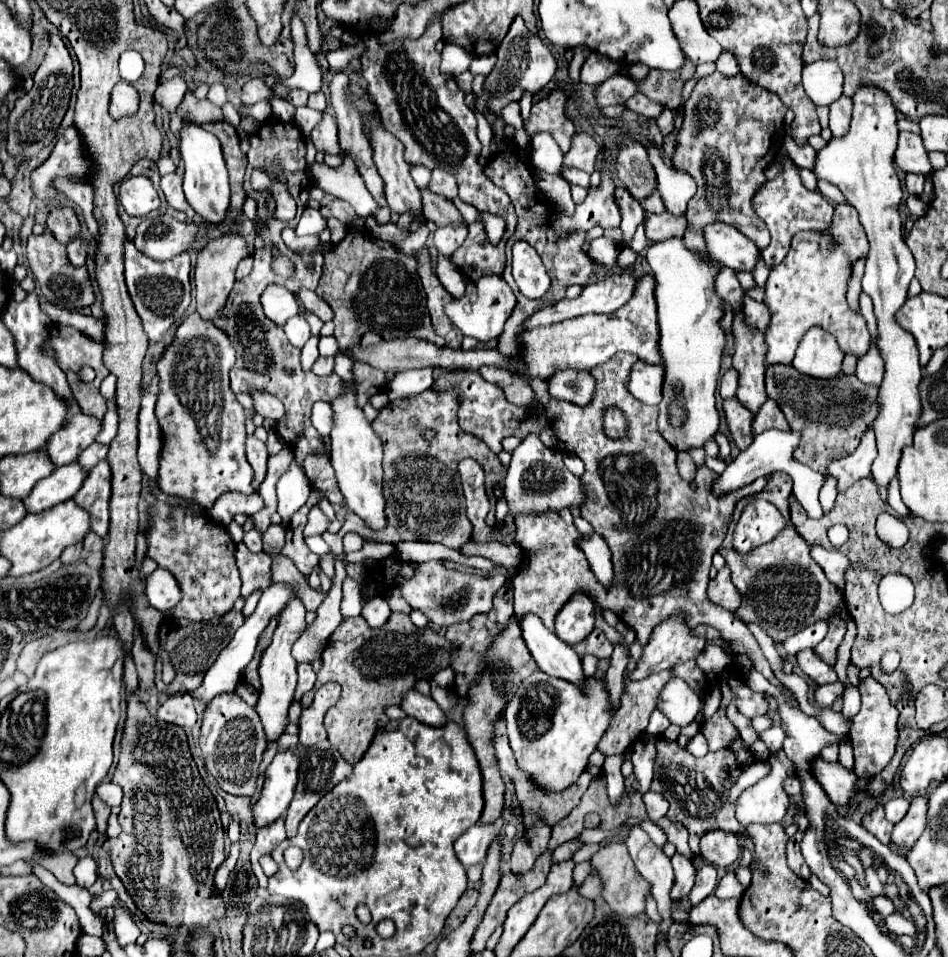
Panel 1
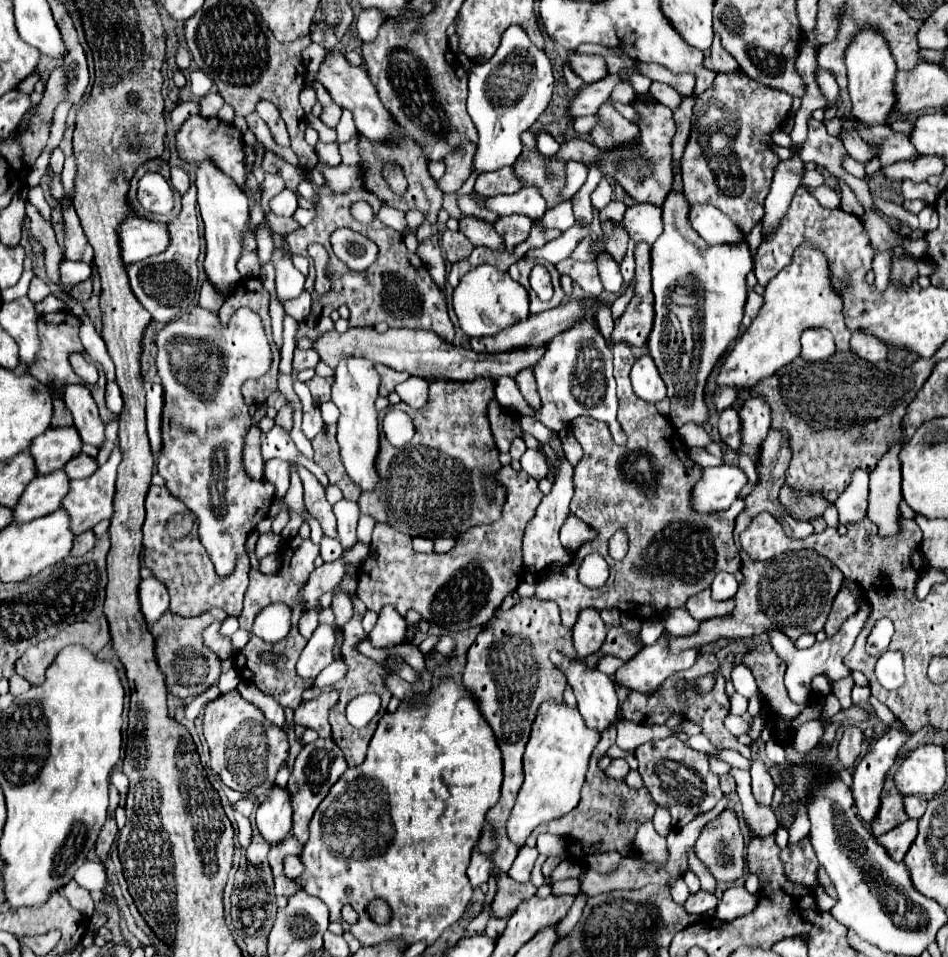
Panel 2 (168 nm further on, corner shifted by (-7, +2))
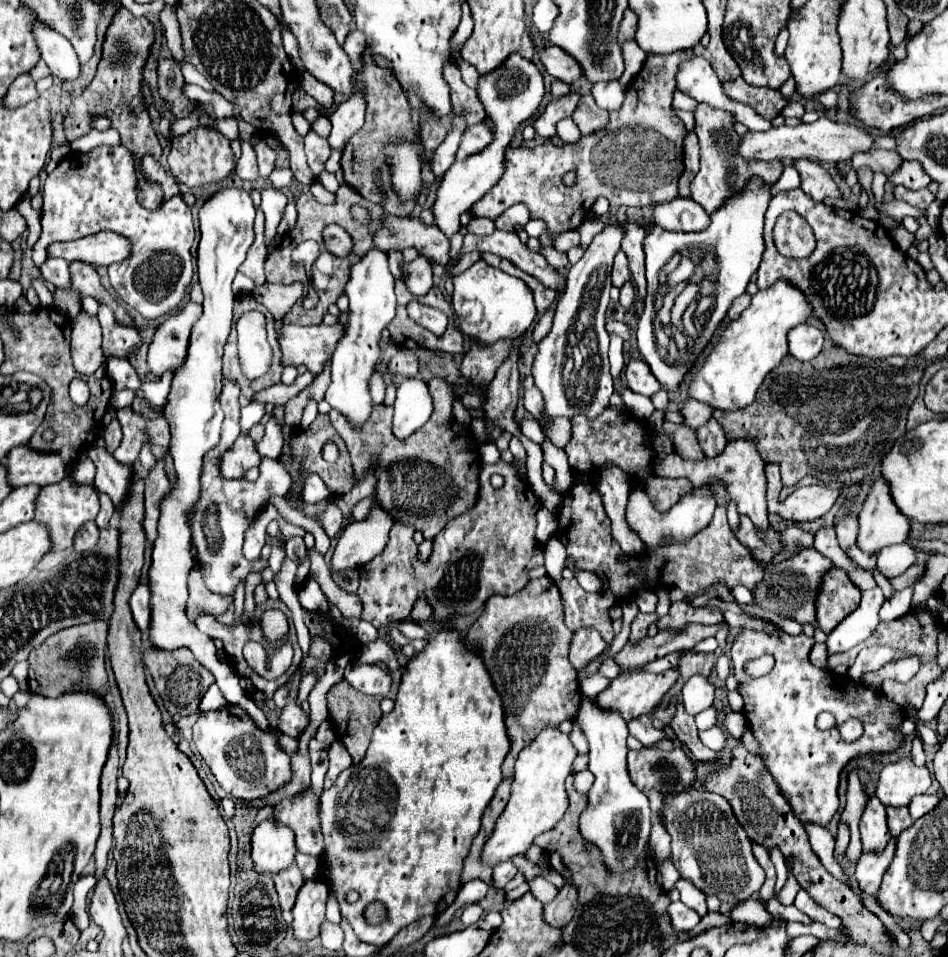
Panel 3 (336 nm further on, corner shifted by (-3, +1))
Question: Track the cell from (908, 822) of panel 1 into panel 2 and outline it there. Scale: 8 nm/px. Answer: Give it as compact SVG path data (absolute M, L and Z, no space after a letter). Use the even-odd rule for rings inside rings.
M907 819L899 827L895 827L893 831L877 839L895 861L903 861L903 857L907 855L907 847L911 847L911 843L915 841L915 831L919 831L917 825L919 825L919 819Z

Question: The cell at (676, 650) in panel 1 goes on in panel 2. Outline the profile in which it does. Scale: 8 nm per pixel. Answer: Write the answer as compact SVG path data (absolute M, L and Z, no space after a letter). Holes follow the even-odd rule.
M663 633L653 645L643 647L633 659L629 659L621 669L617 669L617 683L627 689L653 693L669 675L681 669L689 669L701 649L685 649L681 653L671 653L669 637Z

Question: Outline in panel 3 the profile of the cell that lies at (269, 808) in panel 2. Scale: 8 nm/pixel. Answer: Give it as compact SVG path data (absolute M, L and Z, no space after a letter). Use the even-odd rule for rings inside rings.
M273 820L255 828L251 838L251 860L259 874L277 874L295 862L295 834Z

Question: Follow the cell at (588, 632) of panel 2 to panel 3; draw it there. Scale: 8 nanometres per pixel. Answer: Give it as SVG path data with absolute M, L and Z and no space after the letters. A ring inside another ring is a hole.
M581 628L573 634L571 640L571 650L569 650L569 660L577 670L583 670L587 664L591 664L597 656L603 654L607 648L605 640L595 632L593 628Z

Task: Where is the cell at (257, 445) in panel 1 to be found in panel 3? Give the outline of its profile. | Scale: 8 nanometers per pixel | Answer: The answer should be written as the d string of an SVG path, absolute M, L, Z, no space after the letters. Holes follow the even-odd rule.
M239 436L235 440L235 444L221 456L219 462L219 470L223 478L243 478L243 474L253 468L259 466L261 456L255 450L255 444L249 436Z

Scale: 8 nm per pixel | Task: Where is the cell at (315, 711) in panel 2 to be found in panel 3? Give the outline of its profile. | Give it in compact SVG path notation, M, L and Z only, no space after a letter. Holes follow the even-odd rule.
M291 702L281 710L277 730L283 734L289 734L289 736L299 736L307 728L307 724L309 724L307 714L301 710L301 706L297 702Z

